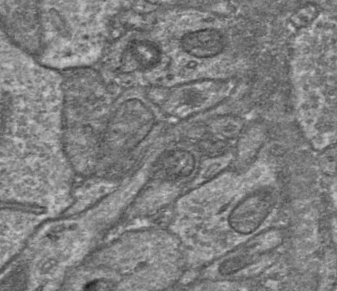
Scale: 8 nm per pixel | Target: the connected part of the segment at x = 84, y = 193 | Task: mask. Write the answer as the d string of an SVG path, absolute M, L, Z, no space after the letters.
M102 176L80 178L73 188L73 203L63 213L63 217L79 214L96 205L104 197L113 193L120 180Z

